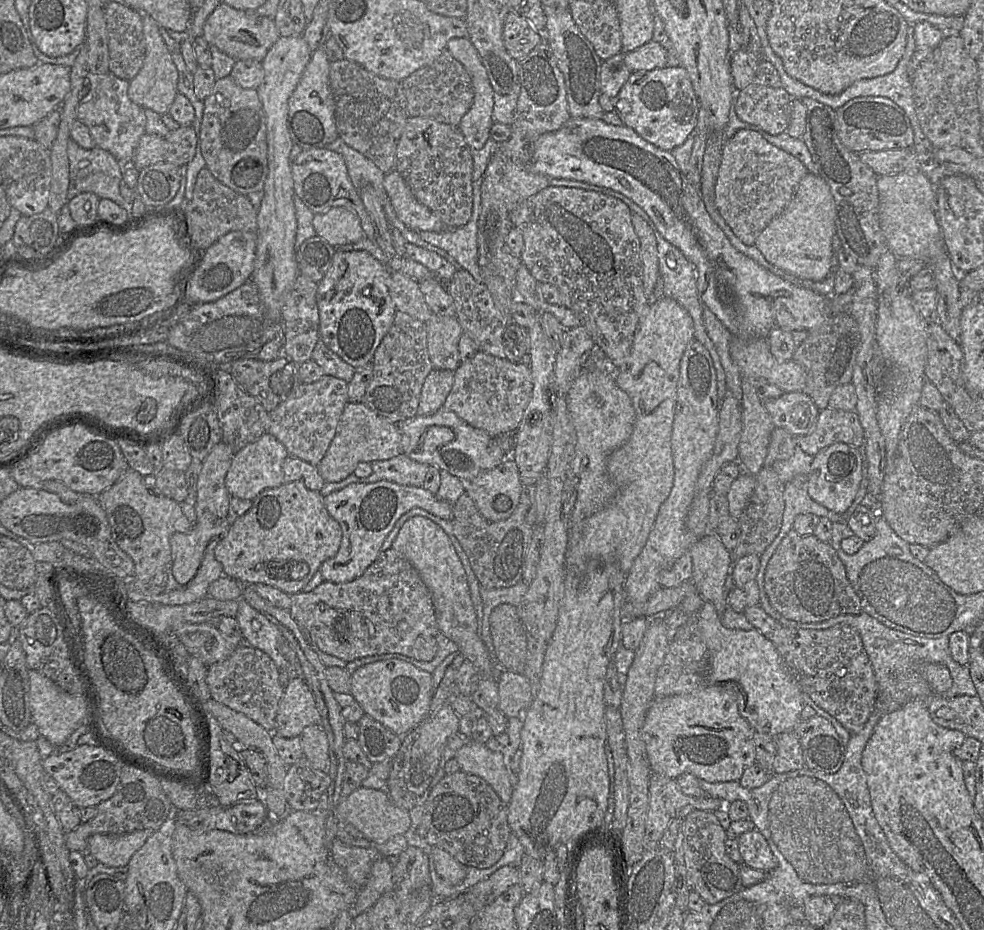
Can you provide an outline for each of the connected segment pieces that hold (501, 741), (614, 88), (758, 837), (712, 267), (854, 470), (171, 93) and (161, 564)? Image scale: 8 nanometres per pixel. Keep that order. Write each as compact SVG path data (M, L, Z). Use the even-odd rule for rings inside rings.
M523 716L507 718L505 730L499 735L492 735L485 743L490 750L499 752L503 755L503 762L513 788L517 784L517 773L512 771L510 762L516 750L521 750L522 727Z
M620 52L601 65L599 104L603 112L614 111L614 99L632 74L624 63L624 54Z
M752 829L739 836L737 840L743 864L764 872L777 867L777 859L767 840L758 830Z
M570 117L559 130L544 133L534 140L529 170L549 179L577 180L609 188L632 200L644 211L657 234L678 248L694 265L703 306L713 312L732 337L767 338L775 328L790 332L810 331L820 327L832 315L829 297L784 280L737 250L713 221L699 190L689 184L670 151L647 142L629 127L607 124L602 119Z
M842 442L834 443L820 450L814 456L807 474L807 491L812 500L828 510L843 514L853 503L862 480L863 455L859 448Z
M148 14L143 18L143 34L146 44L146 54L138 74L129 81L129 98L144 109L151 109L160 115L168 113L177 92L178 72L160 34L160 26Z
M131 468L110 488L100 493L97 500L106 514L114 541L133 560L134 579L139 582L149 583L158 569L166 568L171 556L170 537L177 532L187 533L192 527L179 503L149 489L144 484L144 477Z

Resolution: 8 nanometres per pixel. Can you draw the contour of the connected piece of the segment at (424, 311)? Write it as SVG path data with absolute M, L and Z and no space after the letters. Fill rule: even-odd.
M391 272L389 292L398 311L424 323L430 319L432 311L421 292L420 283L415 279L400 272Z

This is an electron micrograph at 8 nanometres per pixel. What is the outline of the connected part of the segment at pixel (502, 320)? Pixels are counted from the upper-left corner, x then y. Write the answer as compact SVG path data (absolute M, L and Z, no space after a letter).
M459 268L450 282L446 283L455 304L455 316L463 334L470 337L479 351L499 358L506 358L503 334L511 322L496 306L485 283L477 281L465 269Z

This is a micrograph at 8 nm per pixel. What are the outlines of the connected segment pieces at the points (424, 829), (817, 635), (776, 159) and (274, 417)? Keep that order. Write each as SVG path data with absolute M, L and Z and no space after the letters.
M459 770L444 777L430 791L423 806L417 834L431 846L447 851L457 861L478 869L489 868L502 857L511 832L507 821L508 806L482 778Z
M759 606L745 608L742 613L754 629L774 644L803 693L808 694L817 705L835 717L852 733L862 730L873 711L878 694L878 683L861 637L854 629L849 626L823 630L786 628Z
M740 129L723 144L715 185L716 208L744 244L754 245L760 233L792 200L807 173L800 160L770 144L758 132Z
M324 374L313 383L300 383L297 389L269 413L268 433L278 439L289 456L317 466L328 450L348 400L348 383Z

